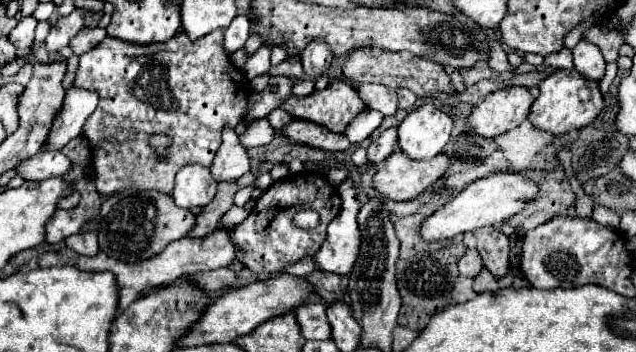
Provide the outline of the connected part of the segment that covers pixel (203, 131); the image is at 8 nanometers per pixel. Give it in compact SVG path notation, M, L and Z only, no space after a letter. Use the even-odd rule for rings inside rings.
M214 30L192 42L180 32L180 36L170 38L166 44L150 46L126 44L108 36L96 48L80 56L72 86L92 90L100 98L98 108L82 128L82 136L90 142L92 166L96 174L94 184L98 194L116 196L138 190L158 190L162 194L170 194L174 188L174 176L182 166L212 164L214 154L222 142L222 126L230 124L234 128L238 122L242 122L250 92L246 76L230 64L228 54L222 48L222 34L224 30ZM154 132L166 132L172 138L170 156L166 156L166 160L158 160L146 144Z

